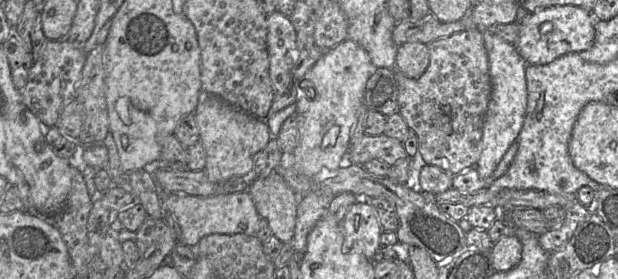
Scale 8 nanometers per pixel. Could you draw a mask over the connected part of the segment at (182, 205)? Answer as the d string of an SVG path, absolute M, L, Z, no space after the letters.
M248 191L199 197L186 192L163 192L162 210L168 211L176 218L181 228L181 240L187 246L196 246L199 241L210 234L255 235L258 231L260 215Z

